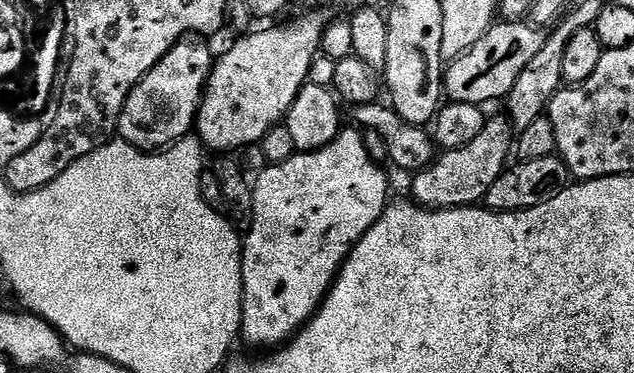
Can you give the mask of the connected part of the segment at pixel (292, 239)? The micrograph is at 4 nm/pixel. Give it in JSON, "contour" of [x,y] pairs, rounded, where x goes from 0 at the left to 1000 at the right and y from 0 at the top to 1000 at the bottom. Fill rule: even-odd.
{"contour":[[[552,343],[541,346],[539,357],[530,365],[530,375],[524,375],[524,386],[517,386],[511,397],[494,402],[484,413],[467,408],[454,429],[421,442],[418,448],[421,456],[410,458],[407,466],[407,480],[399,480],[397,507],[401,515],[401,566],[397,568],[397,601],[394,603],[393,617],[386,619],[385,646],[382,651],[382,879],[379,887],[379,906],[383,920],[388,914],[394,928],[426,928],[420,933],[438,933],[456,917],[457,909],[462,906],[464,898],[468,895],[470,887],[489,861],[492,845],[497,842],[502,831],[502,823],[506,820],[509,804],[514,799],[514,788],[517,780],[521,780],[522,767],[527,764],[527,748],[533,743],[533,727],[539,721],[541,708],[546,702],[546,689],[558,670],[558,657],[565,651],[566,643],[569,643],[569,638],[580,622],[580,611],[587,611],[587,601],[593,601],[596,582],[599,582],[599,576],[609,563],[612,550],[612,528],[609,531],[609,517],[612,517],[615,509],[614,493],[609,491],[609,466],[601,456],[599,448],[596,448],[601,442],[598,442],[587,416],[584,416],[584,391],[580,389],[580,381],[576,381],[576,375],[569,370],[573,362],[566,357],[563,346],[558,349],[552,349]]]}

